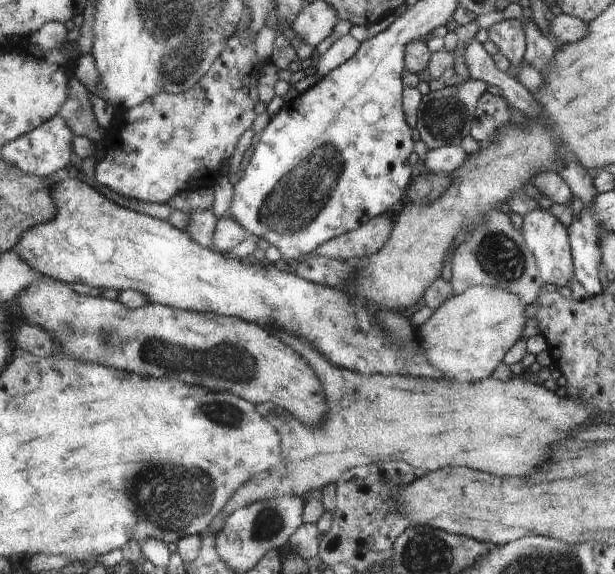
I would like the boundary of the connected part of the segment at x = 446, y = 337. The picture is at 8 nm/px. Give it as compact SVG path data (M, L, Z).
M470 286L465 292L448 298L433 311L431 318L417 327L429 364L447 378L467 384L491 376L505 352L522 336L527 321L523 306L526 309L521 298L495 286Z

